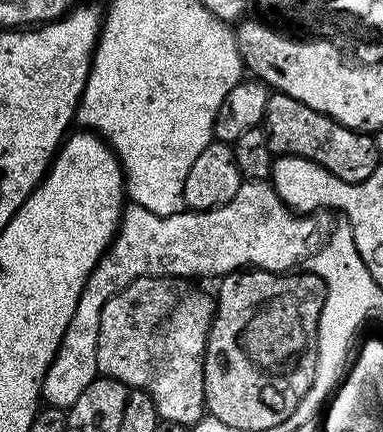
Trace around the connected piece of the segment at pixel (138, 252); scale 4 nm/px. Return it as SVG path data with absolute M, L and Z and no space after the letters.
M242 181L239 192L214 210L186 209L171 216L155 216L147 212L147 208L132 204L124 207L121 221L112 242L109 243L105 255L97 262L89 279L85 281L83 292L79 296L79 304L75 316L71 316L71 324L67 324L67 332L63 340L57 345L57 354L45 373L41 385L42 399L50 407L68 411L70 406L79 400L79 396L87 384L91 384L99 377L95 348L99 348L99 312L103 312L103 304L111 300L123 288L135 284L140 278L168 278L170 280L189 280L185 278L209 278L212 274L224 276L238 270L252 268L255 270L270 270L273 274L283 274L292 271L300 262L308 263L317 253L320 246L324 246L329 238L331 222L328 217L311 214L297 214L285 205L284 200L273 191L268 181Z

